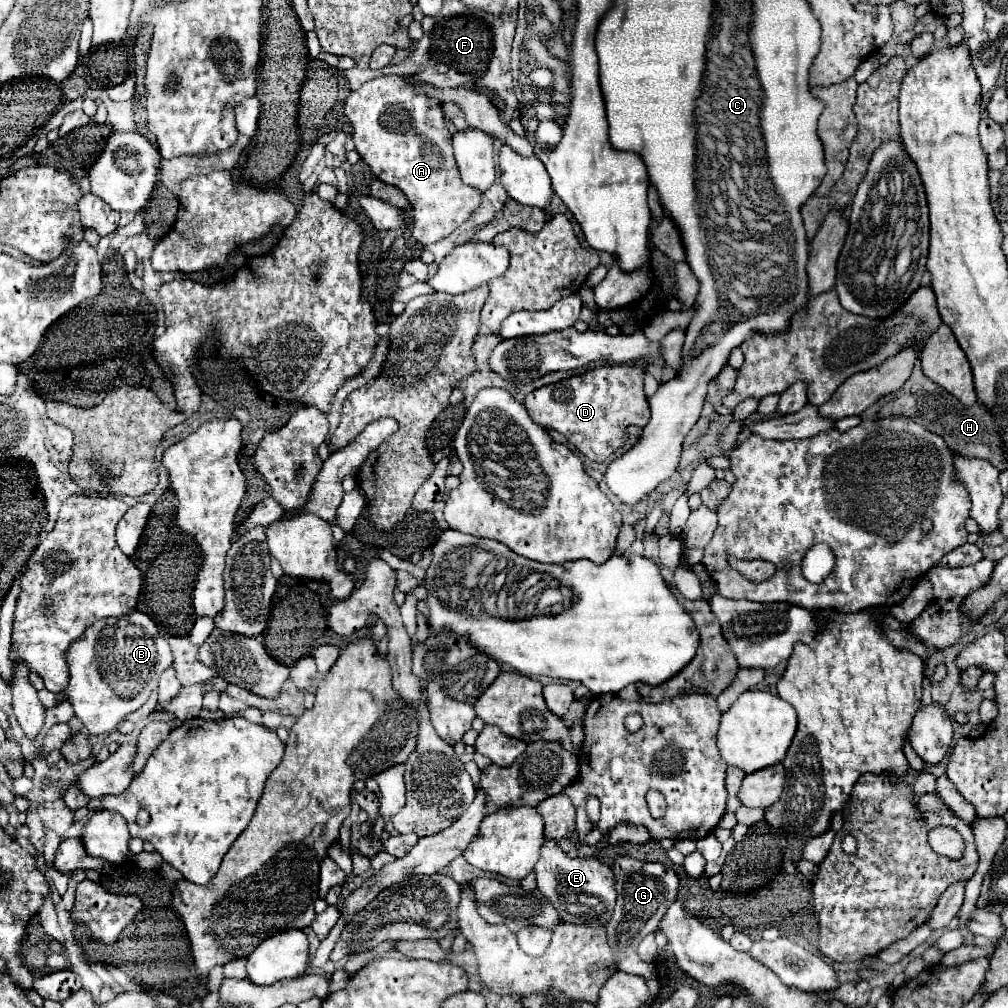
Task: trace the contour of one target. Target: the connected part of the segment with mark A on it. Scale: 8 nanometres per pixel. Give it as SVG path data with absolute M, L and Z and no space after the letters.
M380 76L366 84L362 84L356 92L352 92L346 100L344 114L354 126L354 148L360 158L370 166L372 174L390 184L400 188L414 210L414 226L412 236L420 244L434 244L448 234L452 234L462 222L470 218L470 214L478 208L482 194L470 186L466 186L458 174L456 160L452 154L452 134L442 114L440 102L434 98L426 98L426 94L414 90L414 86L406 84L400 76Z

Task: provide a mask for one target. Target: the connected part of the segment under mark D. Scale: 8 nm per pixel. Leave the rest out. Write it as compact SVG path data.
M634 364L600 366L588 370L586 374L572 376L530 392L524 400L524 406L536 424L560 432L588 460L604 462L610 454L624 446L628 440L626 428L630 424L644 428L650 420L642 378L644 370Z

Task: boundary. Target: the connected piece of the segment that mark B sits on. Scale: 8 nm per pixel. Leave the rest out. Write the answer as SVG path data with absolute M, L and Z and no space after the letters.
M134 610L120 618L104 618L86 628L86 634L66 652L70 682L62 700L70 702L76 716L90 734L108 734L130 712L138 710L158 686L162 672L172 664L168 642L160 636L156 624Z

